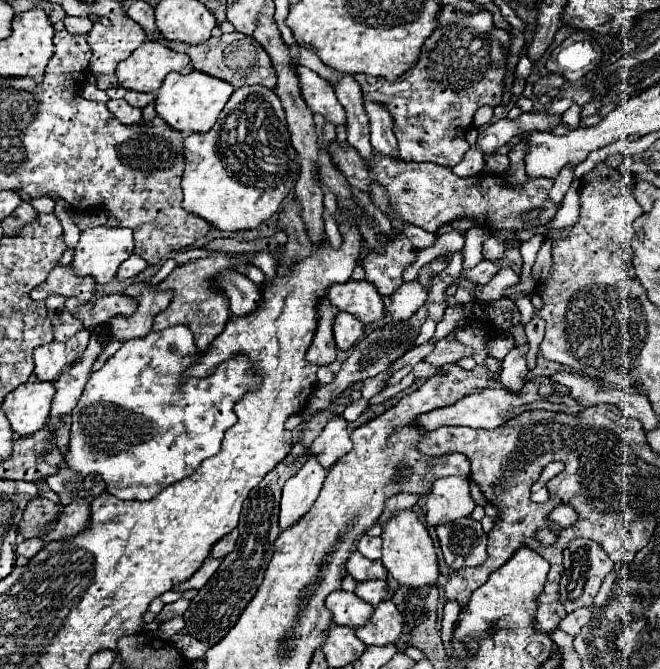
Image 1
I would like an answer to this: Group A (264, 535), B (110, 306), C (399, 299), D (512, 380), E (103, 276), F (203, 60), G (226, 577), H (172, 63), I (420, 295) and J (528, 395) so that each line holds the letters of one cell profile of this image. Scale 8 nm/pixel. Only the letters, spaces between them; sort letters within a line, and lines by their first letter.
A G
B
C I
D
E
F
H
J

